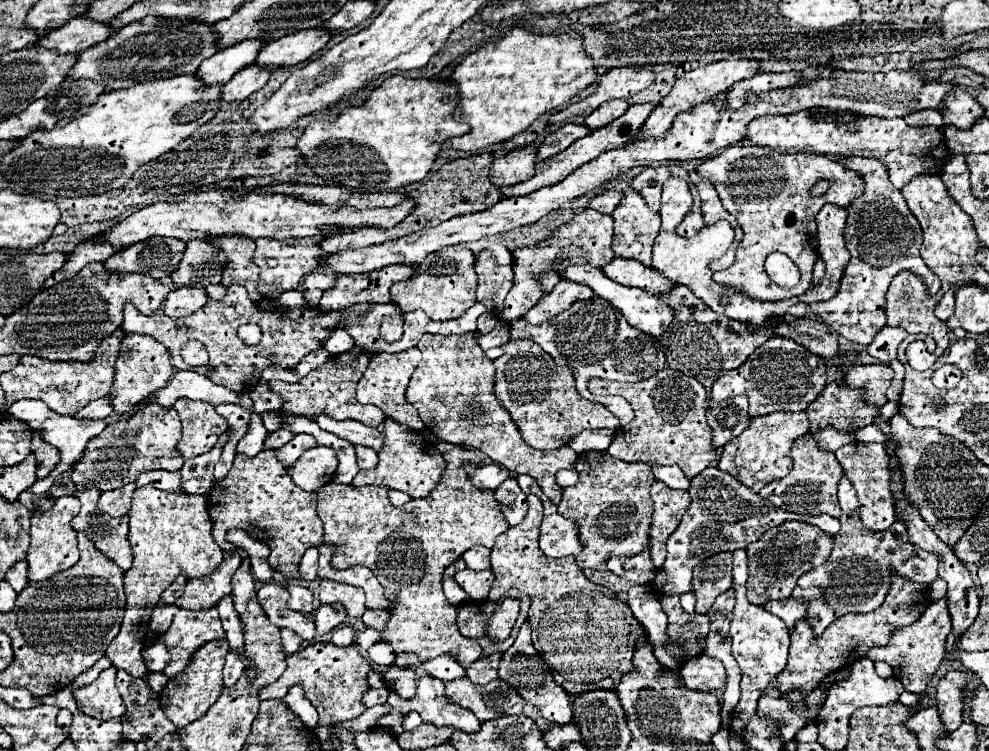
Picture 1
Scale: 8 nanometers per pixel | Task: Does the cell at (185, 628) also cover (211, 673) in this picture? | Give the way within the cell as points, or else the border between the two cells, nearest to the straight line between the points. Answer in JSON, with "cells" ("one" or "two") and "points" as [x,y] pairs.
{"cells":"two","points":[[170,679],[177,677],[177,674],[180,674],[189,665],[193,654],[201,646],[213,640],[225,638]]}

